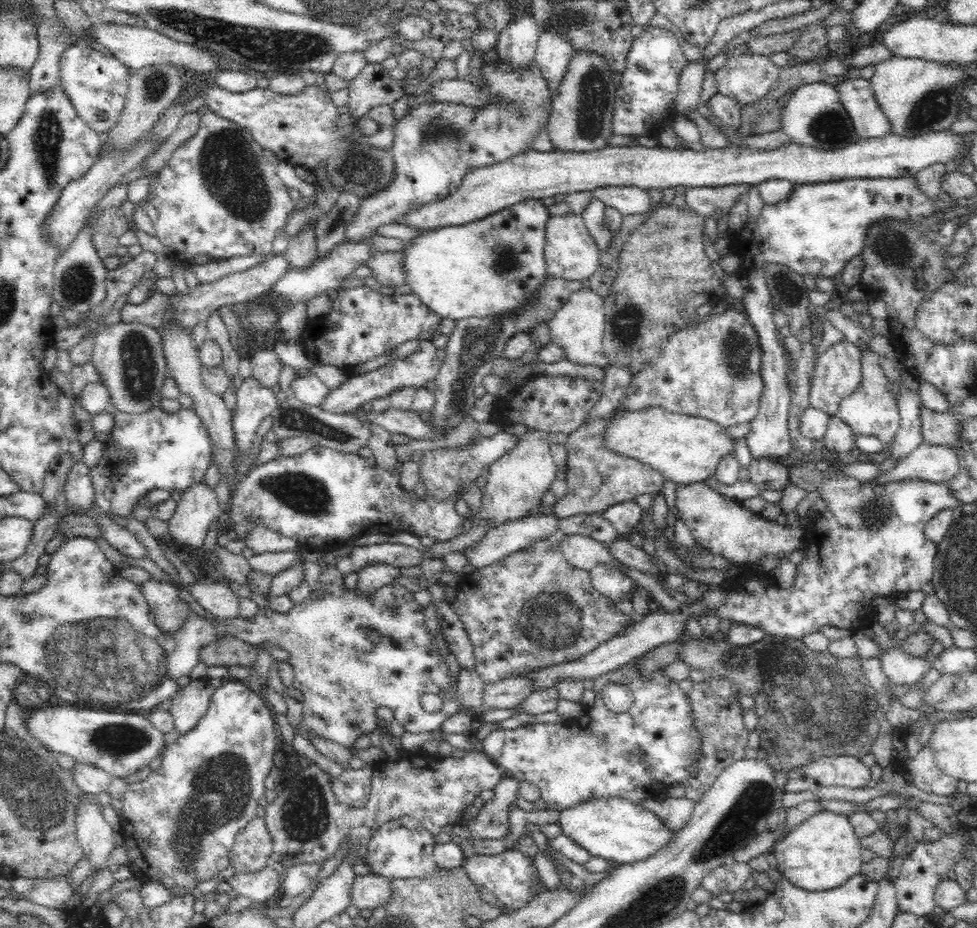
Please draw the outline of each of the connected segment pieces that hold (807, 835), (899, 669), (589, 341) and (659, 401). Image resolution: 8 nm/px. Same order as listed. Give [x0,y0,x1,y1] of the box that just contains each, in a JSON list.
[[772,809,862,890],[879,649,932,686],[548,286,608,367],[621,302,762,428]]

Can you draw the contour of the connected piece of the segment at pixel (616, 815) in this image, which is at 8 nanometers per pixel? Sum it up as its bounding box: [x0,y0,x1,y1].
[558,798,676,865]

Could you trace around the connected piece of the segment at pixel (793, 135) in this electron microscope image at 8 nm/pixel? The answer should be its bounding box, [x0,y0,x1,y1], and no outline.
[781,81,860,150]

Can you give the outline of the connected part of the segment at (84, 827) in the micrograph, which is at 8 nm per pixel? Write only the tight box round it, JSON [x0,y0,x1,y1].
[76,792,117,870]

